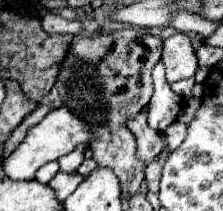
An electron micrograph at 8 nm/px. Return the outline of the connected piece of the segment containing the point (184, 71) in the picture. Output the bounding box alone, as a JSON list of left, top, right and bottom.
[162,32,198,84]

